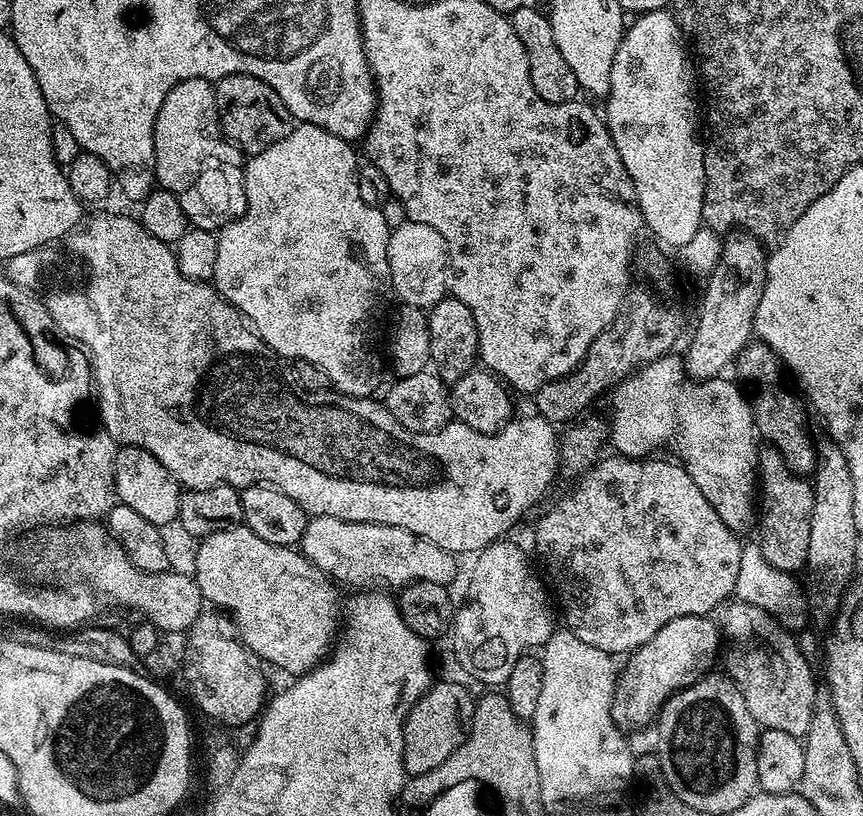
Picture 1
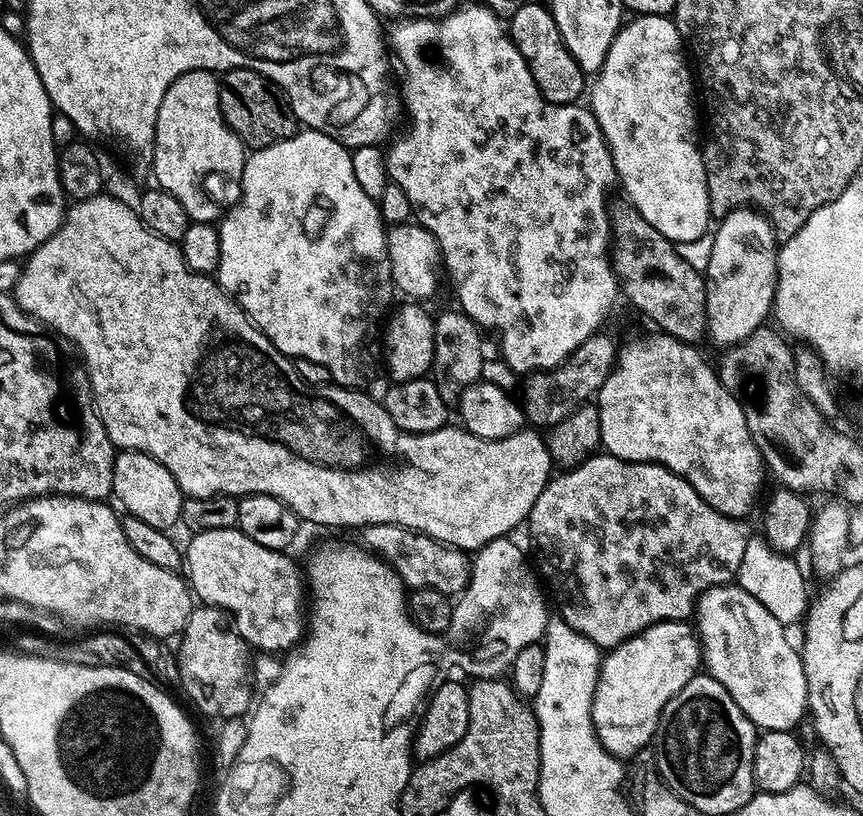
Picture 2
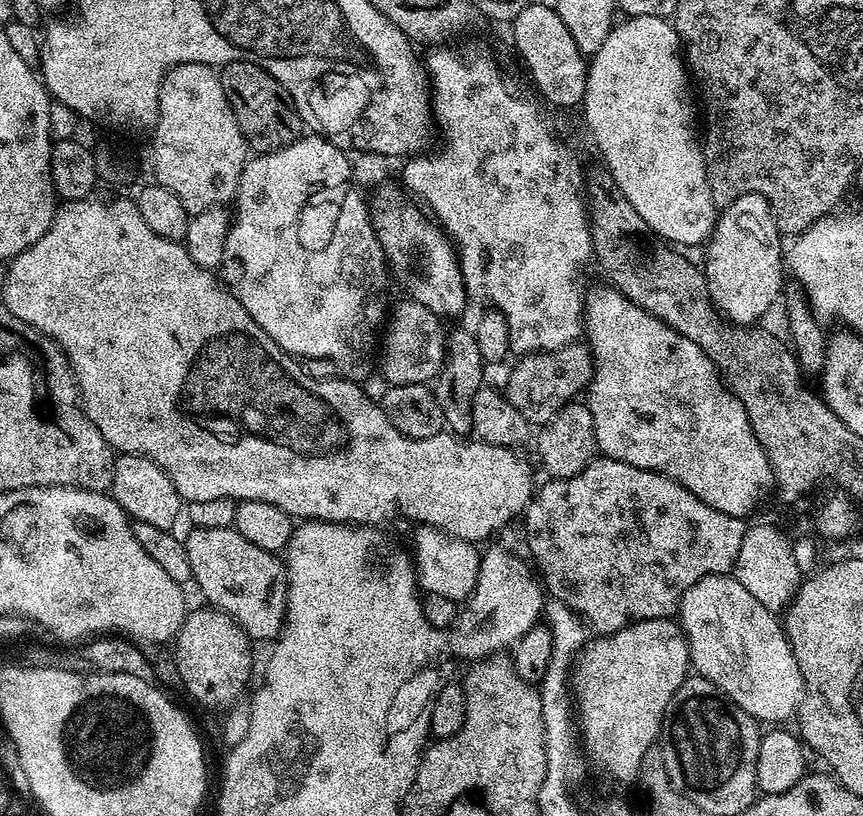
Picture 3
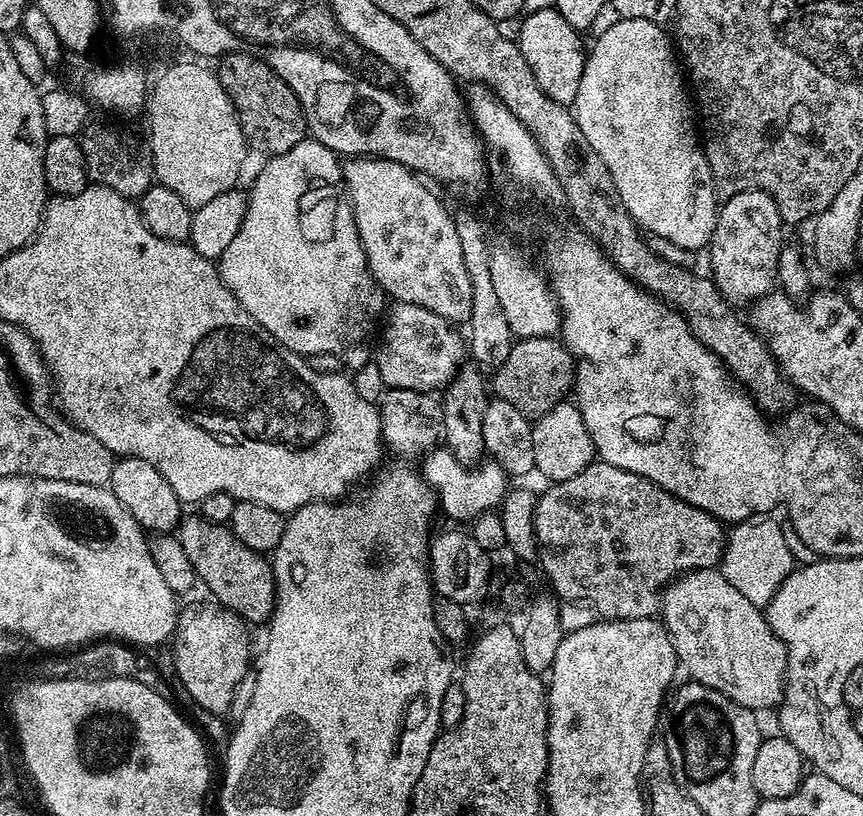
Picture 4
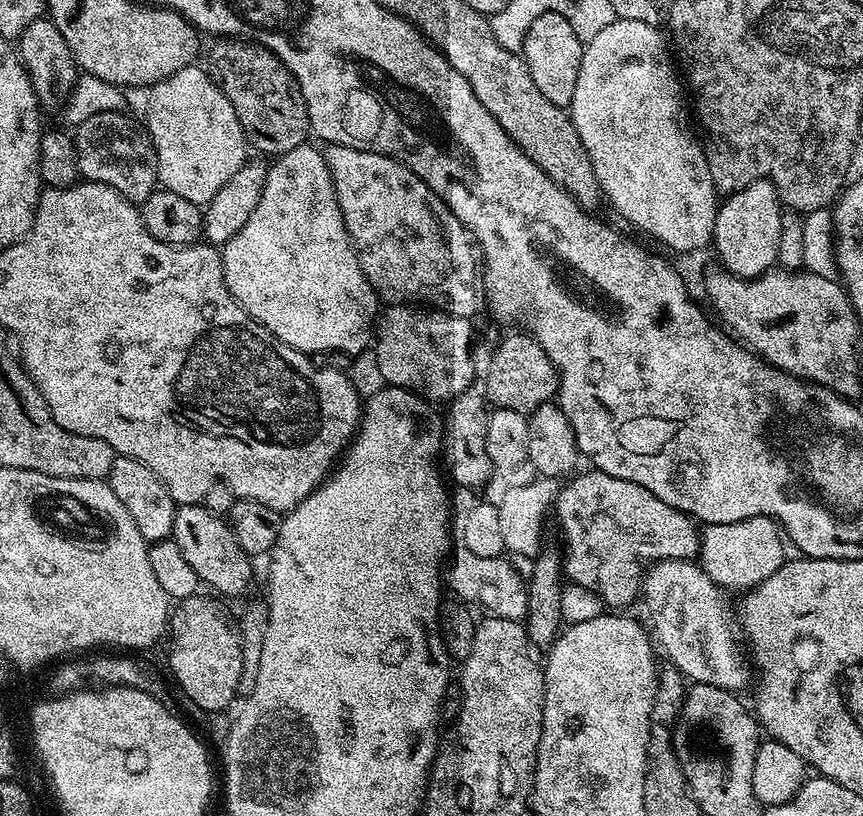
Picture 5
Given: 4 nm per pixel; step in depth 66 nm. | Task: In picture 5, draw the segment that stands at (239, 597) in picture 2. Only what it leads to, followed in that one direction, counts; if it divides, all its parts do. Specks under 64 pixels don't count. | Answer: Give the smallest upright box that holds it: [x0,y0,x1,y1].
[170,503,253,597]

